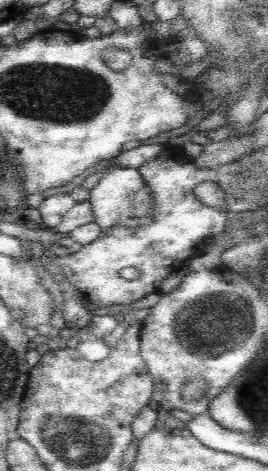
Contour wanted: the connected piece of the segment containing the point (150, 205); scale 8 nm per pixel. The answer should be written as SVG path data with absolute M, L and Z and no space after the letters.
M115 166L107 174L103 174L97 185L90 190L88 203L95 217L95 224L98 224L103 231L125 226L137 230L145 226L151 220L151 216L155 216L155 199L138 168Z

